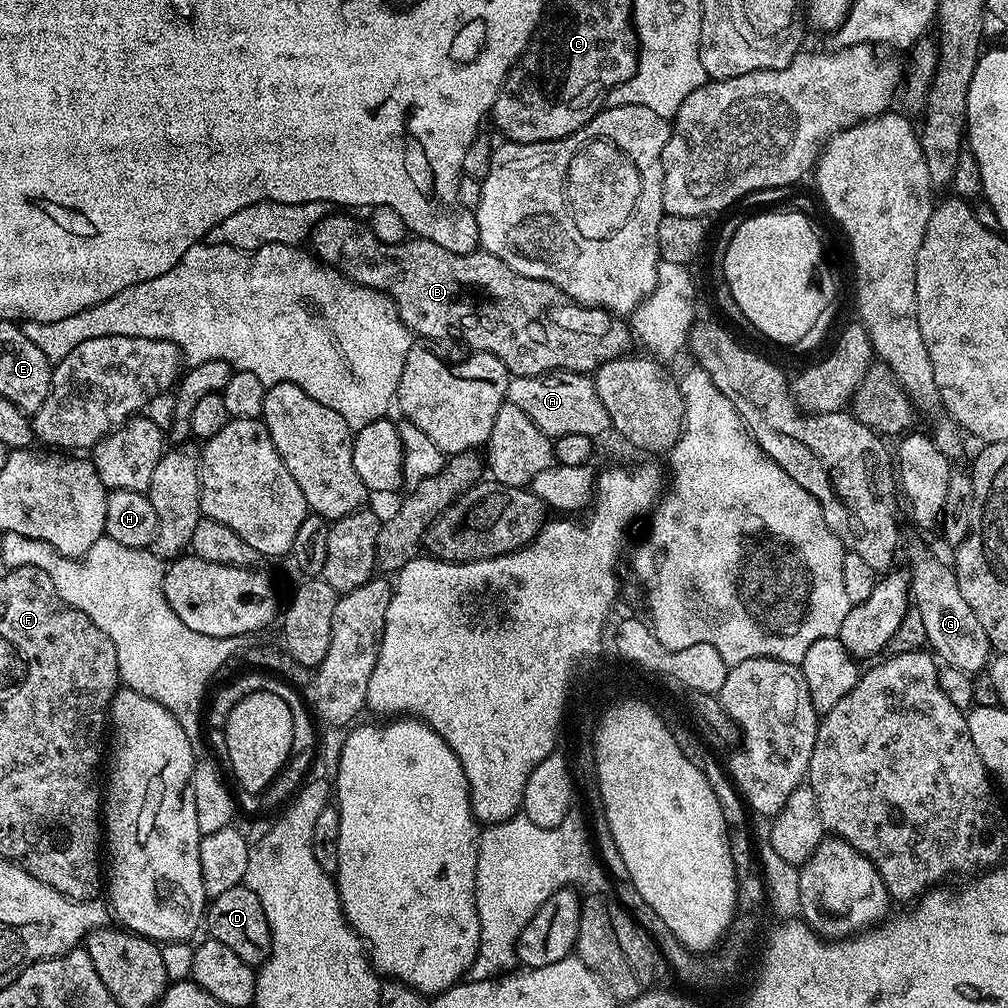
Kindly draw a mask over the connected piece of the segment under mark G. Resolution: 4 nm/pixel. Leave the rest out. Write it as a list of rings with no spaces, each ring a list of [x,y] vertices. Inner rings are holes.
[[[936,556],[914,557],[910,567],[910,600],[922,614],[927,647],[944,664],[969,674],[980,674],[987,669],[994,652],[992,643],[986,638],[986,630],[982,630],[982,622],[978,622],[978,614],[970,610],[970,602],[962,598],[956,573],[949,565],[947,568]]]

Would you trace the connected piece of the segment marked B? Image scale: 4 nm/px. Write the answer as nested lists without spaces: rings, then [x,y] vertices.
[[[329,214],[314,226],[310,237],[310,248],[316,259],[321,264],[326,264],[330,268],[339,270],[346,279],[352,281],[354,284],[361,284],[364,288],[377,288],[379,292],[385,292],[387,296],[391,296],[393,302],[396,303],[400,321],[408,327],[409,332],[415,334],[417,337],[425,336],[425,338],[420,337],[425,341],[448,340],[453,336],[454,339],[461,340],[464,344],[469,344],[469,349],[472,352],[489,352],[490,354],[494,354],[494,358],[498,358],[508,367],[509,373],[512,376],[540,376],[543,372],[559,371],[592,374],[606,362],[617,360],[618,357],[625,355],[631,349],[628,347],[631,346],[632,340],[634,341],[634,333],[621,317],[608,312],[605,308],[590,308],[586,304],[578,304],[574,300],[569,300],[567,294],[562,290],[558,290],[558,286],[554,286],[545,280],[526,278],[514,270],[510,270],[510,266],[506,266],[498,258],[494,258],[494,254],[483,250],[467,252],[466,254],[454,254],[450,250],[442,250],[442,246],[438,246],[434,242],[419,238],[409,238],[403,240],[401,244],[387,244],[374,235],[372,229],[368,227],[363,219],[355,220],[352,217],[355,215],[352,214],[340,215],[344,216]]]

